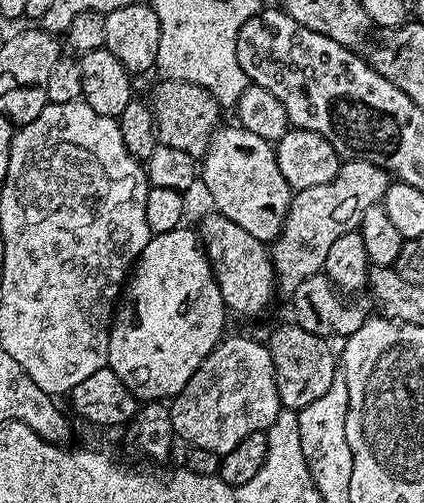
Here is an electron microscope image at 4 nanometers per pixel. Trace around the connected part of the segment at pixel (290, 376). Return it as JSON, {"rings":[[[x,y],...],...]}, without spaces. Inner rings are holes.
{"rings":[[[288,321],[284,327],[279,327],[272,333],[271,339],[269,338],[269,346],[275,366],[275,380],[279,390],[280,404],[286,410],[300,412],[303,407],[312,405],[313,401],[324,396],[329,390],[329,385],[333,384],[334,375],[337,372],[337,355],[336,352],[335,355],[331,352],[331,347],[327,343],[330,342],[324,336],[309,333],[305,329],[301,329],[294,321]]]}

